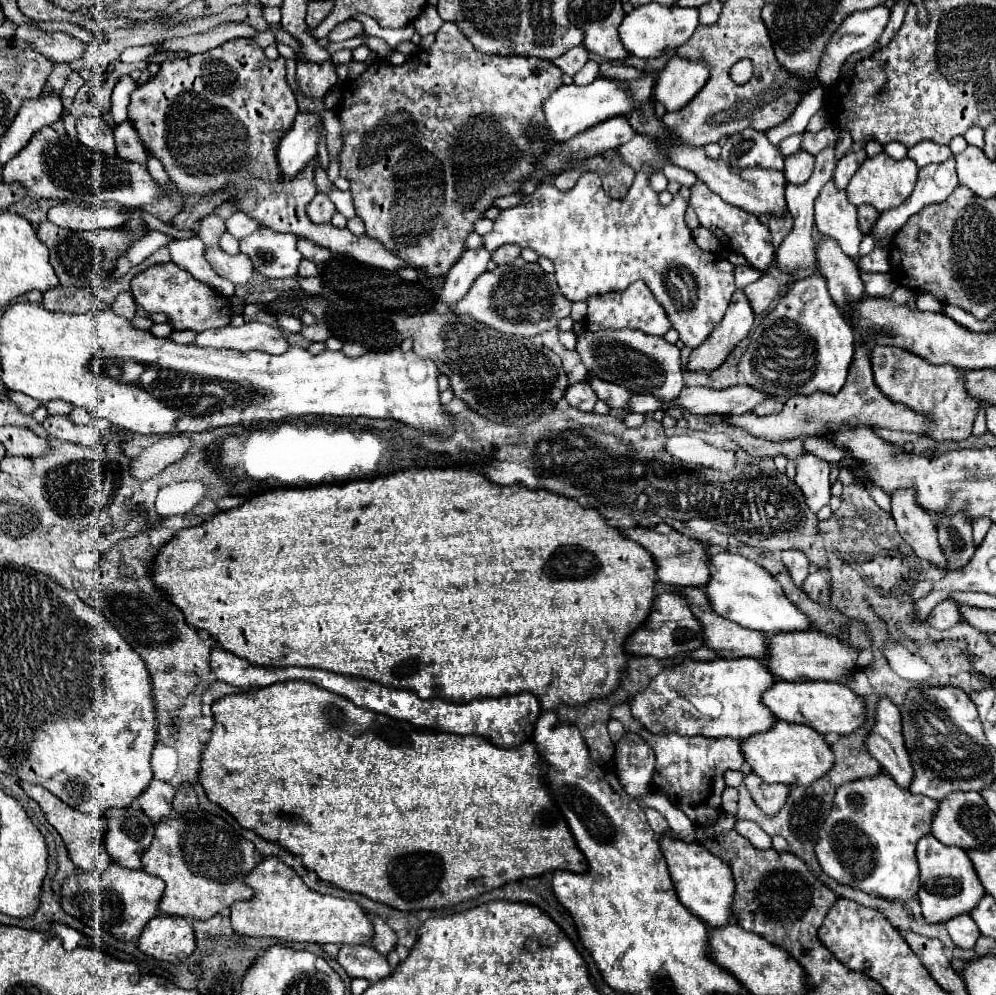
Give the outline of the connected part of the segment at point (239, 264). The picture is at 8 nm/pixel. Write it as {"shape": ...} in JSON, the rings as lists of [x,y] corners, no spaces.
{"shape":[[[205,248],[205,252],[207,252],[209,264],[221,278],[229,280],[235,286],[245,286],[251,280],[253,264],[245,254],[229,256],[221,248]]]}

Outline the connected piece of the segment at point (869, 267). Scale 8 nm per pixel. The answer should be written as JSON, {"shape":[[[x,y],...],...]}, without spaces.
{"shape":[[[875,246],[869,256],[861,256],[857,260],[857,266],[861,272],[889,272],[889,252],[881,246]]]}

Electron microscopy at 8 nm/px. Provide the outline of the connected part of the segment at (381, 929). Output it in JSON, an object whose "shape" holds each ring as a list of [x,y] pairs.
{"shape":[[[373,918],[373,930],[375,930],[375,936],[373,936],[373,942],[369,942],[377,952],[381,952],[381,954],[385,954],[387,956],[387,952],[389,950],[393,950],[395,948],[395,944],[397,944],[397,936],[395,936],[395,932],[381,920],[381,918]]]}

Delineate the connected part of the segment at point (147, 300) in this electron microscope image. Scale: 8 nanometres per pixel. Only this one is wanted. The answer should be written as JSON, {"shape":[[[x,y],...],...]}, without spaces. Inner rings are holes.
{"shape":[[[173,262],[151,266],[149,270],[141,272],[131,280],[131,294],[141,310],[147,314],[163,312],[169,316],[169,324],[175,330],[195,330],[203,332],[209,328],[227,326],[231,318],[229,302],[225,296],[217,294],[209,286],[203,286],[199,280],[195,280],[187,270],[175,266]]]}

